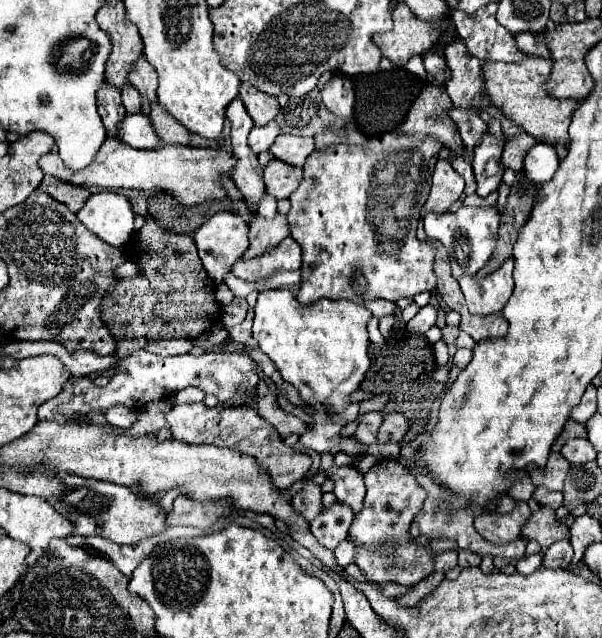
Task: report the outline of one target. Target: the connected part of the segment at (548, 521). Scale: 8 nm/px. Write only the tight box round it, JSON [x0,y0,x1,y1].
[522,506,568,548]

